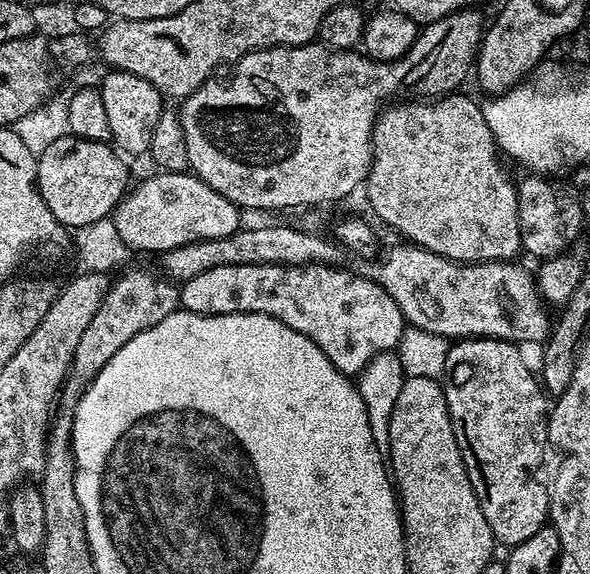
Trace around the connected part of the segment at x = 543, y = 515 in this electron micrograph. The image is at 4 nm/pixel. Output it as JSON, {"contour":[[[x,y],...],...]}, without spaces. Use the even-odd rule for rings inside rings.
{"contour":[[[464,338],[456,341],[450,347],[445,358],[445,370],[441,379],[441,385],[445,392],[445,400],[449,408],[449,416],[453,424],[453,432],[457,436],[457,448],[461,448],[463,463],[467,469],[469,480],[473,484],[473,492],[481,504],[481,512],[485,512],[485,520],[489,520],[489,528],[495,533],[496,539],[510,548],[529,540],[533,532],[537,532],[548,521],[549,518],[549,486],[546,481],[539,479],[539,469],[543,466],[543,453],[548,453],[547,445],[547,416],[549,413],[549,398],[545,393],[540,379],[533,371],[527,367],[527,362],[523,359],[523,354],[518,345],[513,342],[506,342],[503,338]]]}

